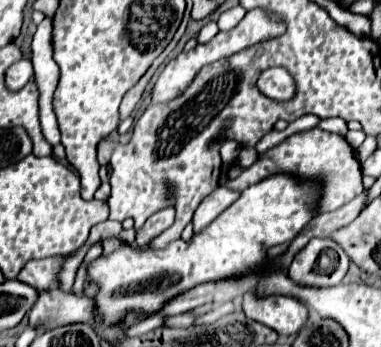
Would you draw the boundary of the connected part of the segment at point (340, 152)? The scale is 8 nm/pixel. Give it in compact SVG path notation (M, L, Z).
M318 127L294 133L288 139L284 139L282 143L278 143L276 147L272 147L266 153L258 155L254 165L248 167L246 171L242 171L242 175L236 177L236 179L228 179L228 171L222 169L220 183L224 187L234 189L234 191L244 191L246 187L262 181L264 177L280 173L280 171L294 173L302 179L322 179L324 181L324 197L320 201L320 211L338 209L340 205L348 203L352 197L362 193L363 175L360 171L360 163L354 159L354 149L348 145L348 141L344 137L322 131Z

